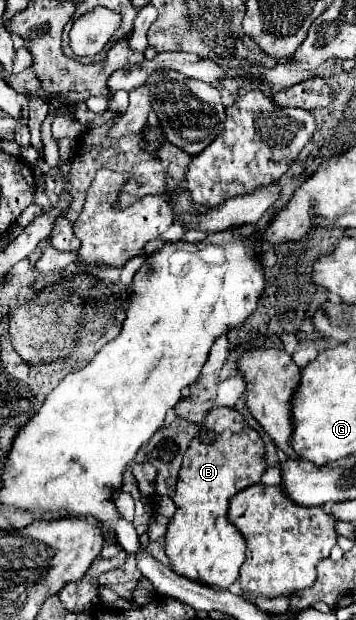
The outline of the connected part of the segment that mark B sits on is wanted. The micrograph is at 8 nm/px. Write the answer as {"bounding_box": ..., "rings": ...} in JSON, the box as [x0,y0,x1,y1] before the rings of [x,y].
{"bounding_box":[164,407,266,589],"rings":[[[212,407],[204,419],[204,429],[214,431],[216,439],[212,445],[204,445],[194,437],[184,453],[176,491],[172,495],[176,513],[164,535],[164,551],[174,573],[214,589],[228,589],[238,579],[246,551],[240,531],[226,519],[228,501],[238,491],[260,481],[266,469],[264,443],[244,417],[230,407]]]}

